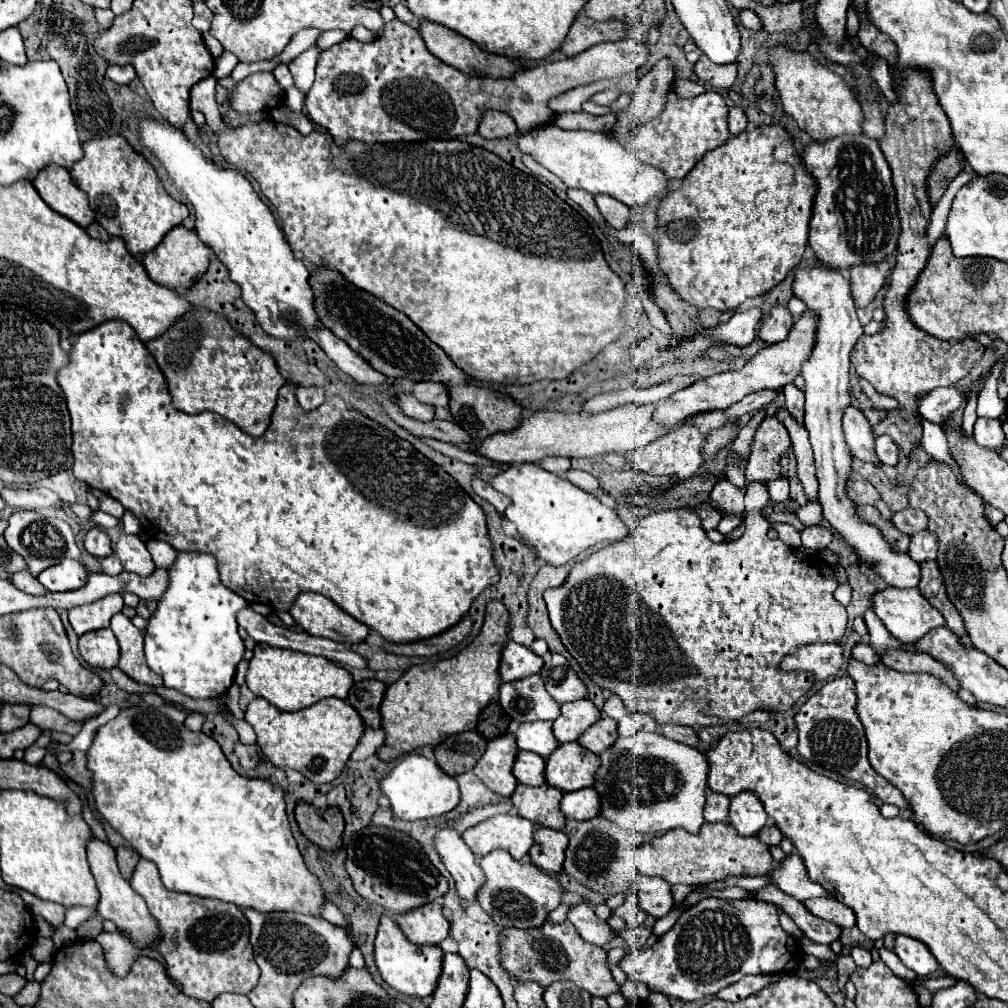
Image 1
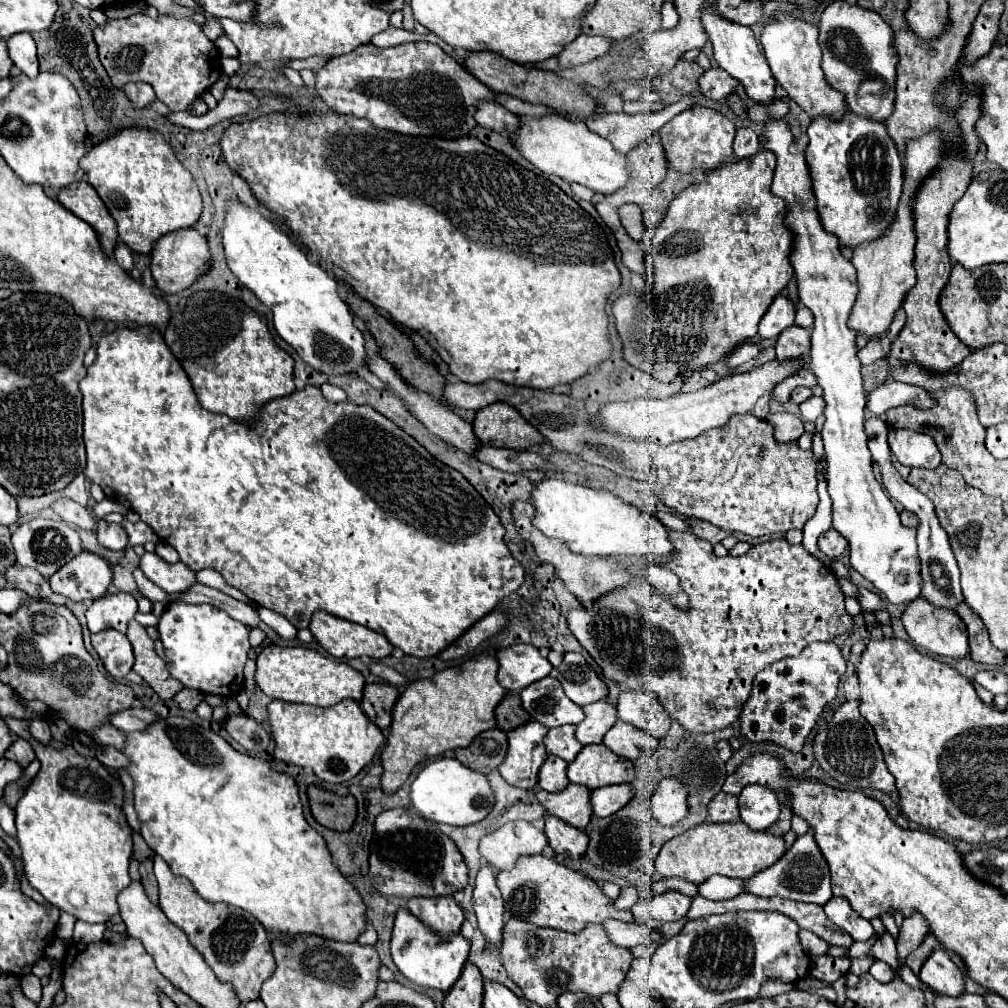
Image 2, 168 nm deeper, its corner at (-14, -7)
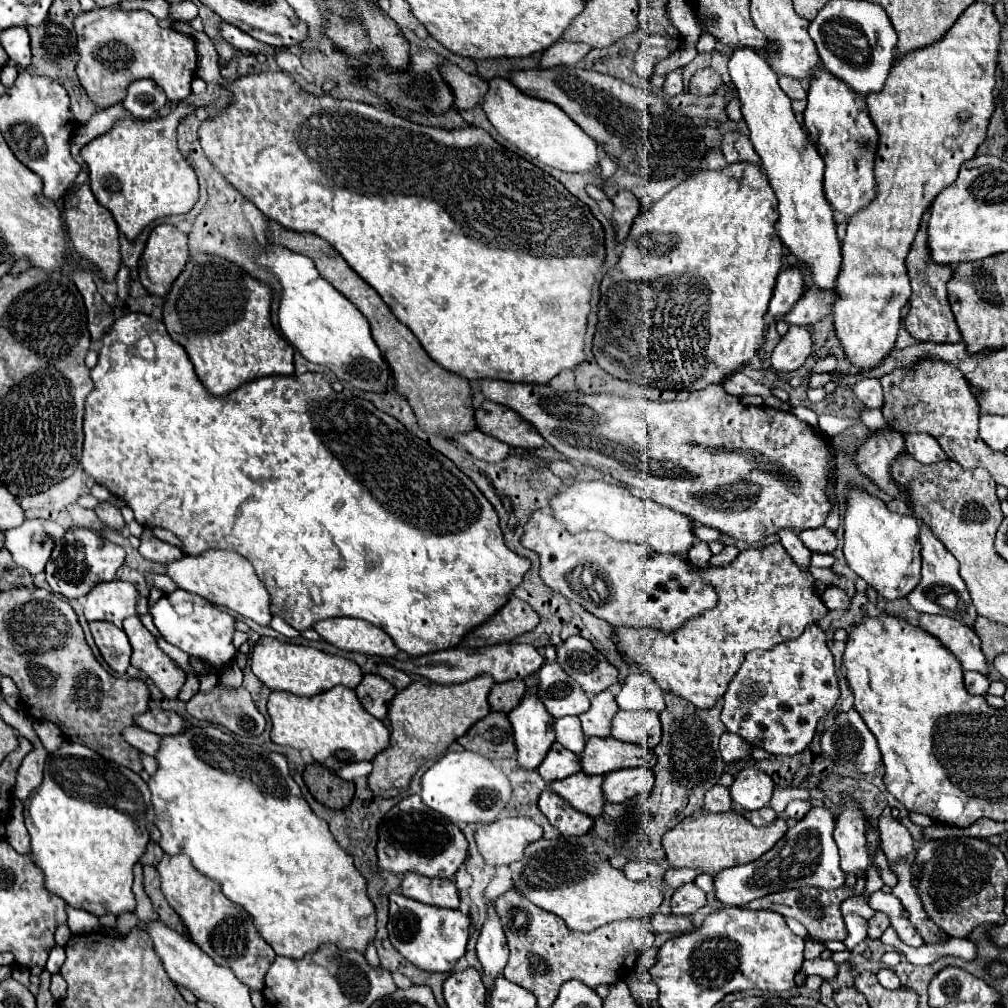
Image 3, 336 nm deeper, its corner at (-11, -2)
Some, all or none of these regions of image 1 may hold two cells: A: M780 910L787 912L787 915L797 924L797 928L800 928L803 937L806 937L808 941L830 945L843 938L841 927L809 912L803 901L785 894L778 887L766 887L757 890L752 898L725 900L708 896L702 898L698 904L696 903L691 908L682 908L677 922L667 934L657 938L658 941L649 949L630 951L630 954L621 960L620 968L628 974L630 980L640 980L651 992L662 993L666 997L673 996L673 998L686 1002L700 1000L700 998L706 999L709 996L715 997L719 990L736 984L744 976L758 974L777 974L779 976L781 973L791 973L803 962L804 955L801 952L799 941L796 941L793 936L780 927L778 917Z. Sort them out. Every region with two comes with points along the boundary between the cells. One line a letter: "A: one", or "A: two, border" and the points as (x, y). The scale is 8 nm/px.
A: two, border (754, 898), (770, 902), (779, 910)

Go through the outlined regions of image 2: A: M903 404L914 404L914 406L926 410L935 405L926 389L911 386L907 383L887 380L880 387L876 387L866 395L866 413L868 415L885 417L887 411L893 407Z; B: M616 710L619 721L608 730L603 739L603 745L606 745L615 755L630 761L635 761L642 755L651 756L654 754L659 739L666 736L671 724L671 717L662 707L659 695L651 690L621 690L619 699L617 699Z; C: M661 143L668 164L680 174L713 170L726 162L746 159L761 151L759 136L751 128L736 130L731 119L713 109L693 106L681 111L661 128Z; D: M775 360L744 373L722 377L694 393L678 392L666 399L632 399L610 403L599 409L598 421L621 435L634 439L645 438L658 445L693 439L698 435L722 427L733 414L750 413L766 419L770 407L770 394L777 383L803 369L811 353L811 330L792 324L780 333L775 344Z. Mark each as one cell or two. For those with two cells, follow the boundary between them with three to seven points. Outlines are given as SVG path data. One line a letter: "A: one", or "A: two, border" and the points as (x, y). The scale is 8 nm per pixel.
A: one
B: two, border (619, 720), (629, 722), (646, 730), (658, 740)
C: two, border (737, 130), (734, 133), (731, 144), (734, 160)
D: two, border (775, 360), (783, 362), (790, 359), (802, 359), (805, 361)

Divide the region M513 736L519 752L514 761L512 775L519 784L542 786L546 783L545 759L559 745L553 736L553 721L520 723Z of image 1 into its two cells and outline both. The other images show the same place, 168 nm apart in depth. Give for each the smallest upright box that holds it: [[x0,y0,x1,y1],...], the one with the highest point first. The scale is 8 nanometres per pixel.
[[513,721,559,759],[512,751,546,786]]

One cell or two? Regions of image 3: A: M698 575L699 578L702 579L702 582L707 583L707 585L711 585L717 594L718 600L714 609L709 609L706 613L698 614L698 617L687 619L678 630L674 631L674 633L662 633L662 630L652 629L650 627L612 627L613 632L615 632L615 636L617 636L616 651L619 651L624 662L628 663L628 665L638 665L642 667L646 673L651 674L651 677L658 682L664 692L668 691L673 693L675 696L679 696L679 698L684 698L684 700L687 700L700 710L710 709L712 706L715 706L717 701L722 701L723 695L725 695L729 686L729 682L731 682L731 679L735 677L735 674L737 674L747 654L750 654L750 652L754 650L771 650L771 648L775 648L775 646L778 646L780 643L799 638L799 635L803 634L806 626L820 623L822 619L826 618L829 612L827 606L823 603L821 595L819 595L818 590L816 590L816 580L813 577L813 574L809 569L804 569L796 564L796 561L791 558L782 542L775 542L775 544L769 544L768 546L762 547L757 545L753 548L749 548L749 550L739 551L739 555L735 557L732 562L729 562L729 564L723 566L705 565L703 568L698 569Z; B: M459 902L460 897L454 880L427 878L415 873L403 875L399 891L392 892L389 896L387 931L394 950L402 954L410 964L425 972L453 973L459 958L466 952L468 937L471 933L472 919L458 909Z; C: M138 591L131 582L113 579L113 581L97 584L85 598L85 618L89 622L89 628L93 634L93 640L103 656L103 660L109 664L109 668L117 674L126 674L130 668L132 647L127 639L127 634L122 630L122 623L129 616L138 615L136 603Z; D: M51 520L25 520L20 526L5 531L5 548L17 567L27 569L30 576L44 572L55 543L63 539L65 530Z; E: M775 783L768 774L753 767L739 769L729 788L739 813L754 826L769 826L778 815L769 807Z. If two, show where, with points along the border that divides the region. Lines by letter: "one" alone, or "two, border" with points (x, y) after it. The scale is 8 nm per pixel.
A: one
B: two, border (398, 891), (422, 903), (428, 903), (436, 907), (458, 909)
C: two, border (89, 623), (94, 620), (105, 620), (121, 627)
D: one
E: two, border (768, 807), (765, 806), (751, 811), (739, 809)

